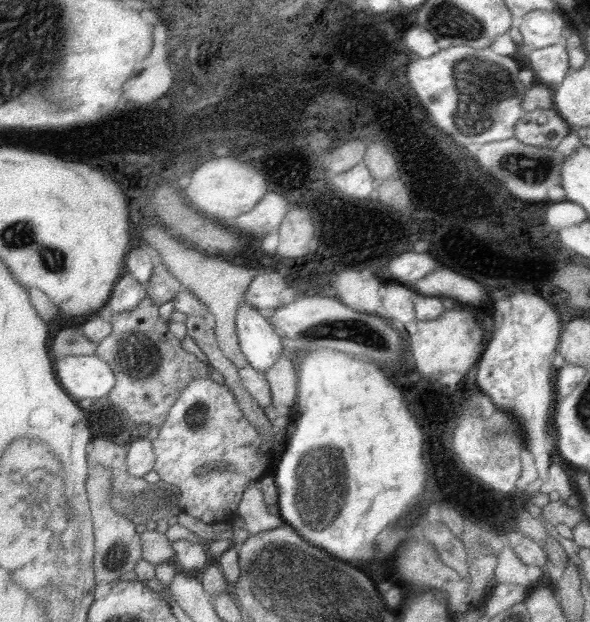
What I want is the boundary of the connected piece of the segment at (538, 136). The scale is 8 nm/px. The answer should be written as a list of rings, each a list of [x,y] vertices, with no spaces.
[[[536,109],[524,113],[514,123],[514,139],[524,145],[556,149],[560,139],[566,137],[570,129],[572,127],[566,125],[566,121],[562,121],[554,109]]]

